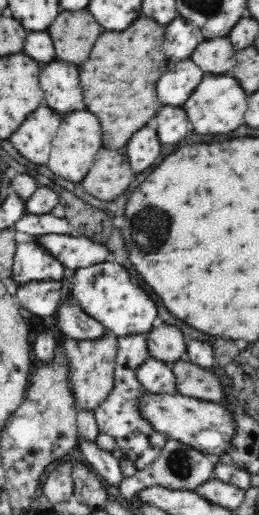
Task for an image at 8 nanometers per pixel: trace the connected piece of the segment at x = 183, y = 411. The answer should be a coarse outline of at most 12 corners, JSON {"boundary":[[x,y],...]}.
{"boundary":[[147,393],[157,432],[205,454],[227,453],[234,415],[216,402]]}

